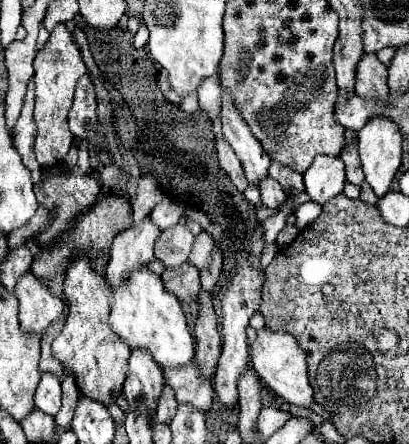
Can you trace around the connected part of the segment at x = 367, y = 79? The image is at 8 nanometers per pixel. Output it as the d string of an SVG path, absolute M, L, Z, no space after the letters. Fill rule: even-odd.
M363 54L355 70L355 92L361 98L383 98L389 92L387 68L379 62L375 54Z

